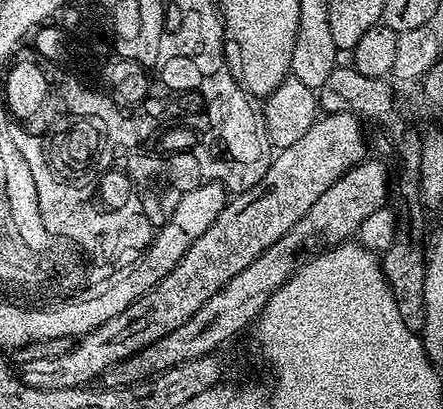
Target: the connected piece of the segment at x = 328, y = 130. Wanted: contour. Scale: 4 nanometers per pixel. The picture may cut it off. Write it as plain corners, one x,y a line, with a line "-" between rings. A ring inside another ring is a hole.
328,113
320,116
309,127
309,132
297,143
278,150
271,159
265,179
249,191
234,194
226,207
213,219
209,231
201,235
185,251
181,263
161,279
141,299
137,299
121,315
113,315
109,323
101,323
93,331
75,341
73,351
65,355
53,355
45,359
29,359
18,362
17,374
25,387
38,389
78,389
107,372
121,359
129,359
137,351
157,343
169,331
177,331
189,315
201,311
233,275
245,271
257,255
261,255
277,239
281,239
317,203
317,198
350,169
368,156
363,142
360,118
353,113

